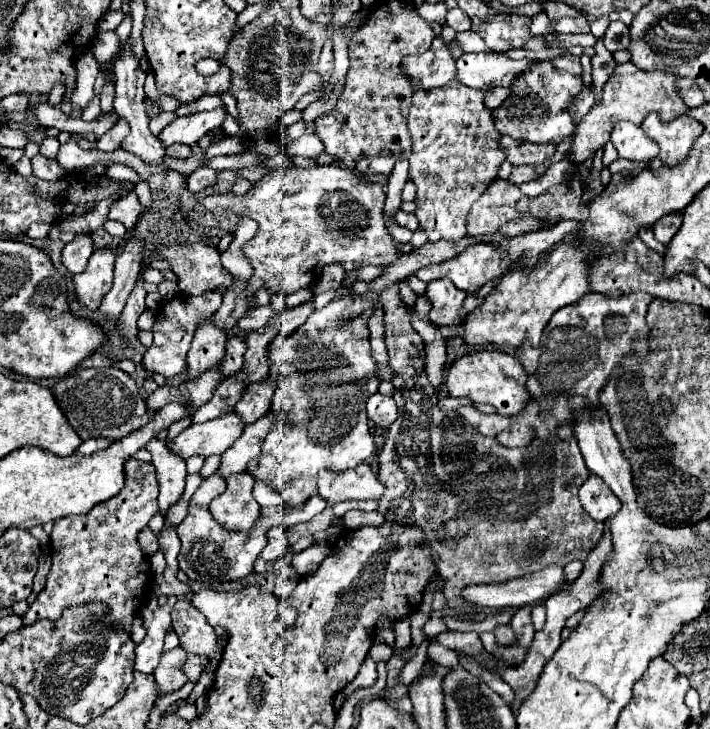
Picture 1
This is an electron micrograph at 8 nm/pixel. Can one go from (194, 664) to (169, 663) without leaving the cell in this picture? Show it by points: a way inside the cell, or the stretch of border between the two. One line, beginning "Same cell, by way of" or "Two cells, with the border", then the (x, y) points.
Two cells, with the border (188, 682), (188, 678), (186, 678), (186, 675), (184, 674), (182, 668), (184, 667), (184, 662), (186, 661), (186, 658), (189, 655)

